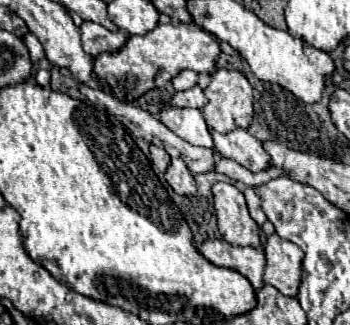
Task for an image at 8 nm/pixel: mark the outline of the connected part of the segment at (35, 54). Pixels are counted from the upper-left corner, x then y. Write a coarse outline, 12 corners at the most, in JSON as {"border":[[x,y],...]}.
{"border":[[34,34],[24,36],[30,60],[38,62],[44,56],[44,48]]}

